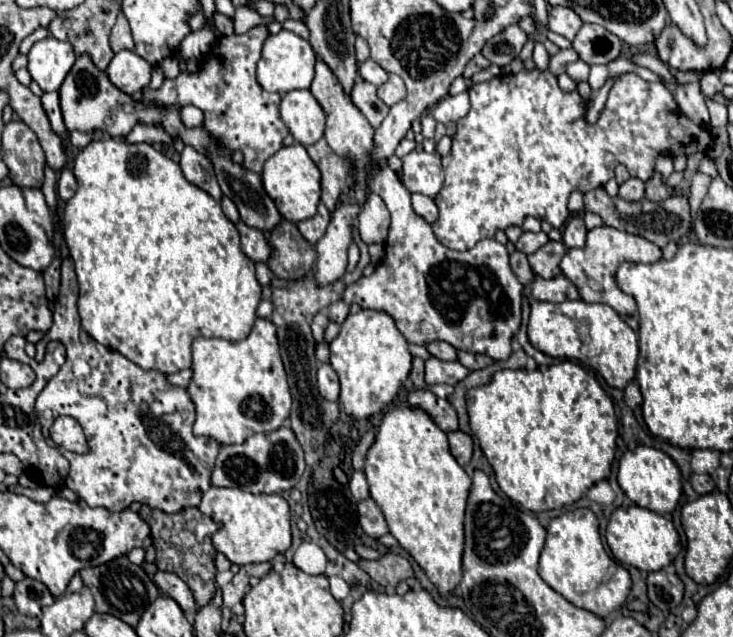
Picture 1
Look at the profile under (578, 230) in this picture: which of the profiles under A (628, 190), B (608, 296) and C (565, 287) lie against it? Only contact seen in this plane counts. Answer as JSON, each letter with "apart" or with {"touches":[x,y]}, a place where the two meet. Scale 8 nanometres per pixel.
{"A":"apart","B":{"touches":[578,246]},"C":"apart"}

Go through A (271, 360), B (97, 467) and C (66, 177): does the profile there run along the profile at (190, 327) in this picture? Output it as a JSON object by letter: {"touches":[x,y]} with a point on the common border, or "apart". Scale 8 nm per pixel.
{"A":{"touches":[217,337]},"B":{"touches":[95,339]},"C":{"touches":[76,181]}}

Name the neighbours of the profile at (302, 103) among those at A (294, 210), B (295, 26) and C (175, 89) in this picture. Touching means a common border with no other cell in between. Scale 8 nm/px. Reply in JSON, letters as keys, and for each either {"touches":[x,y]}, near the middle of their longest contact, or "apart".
{"A":{"touches":[300,143]},"B":"apart","C":{"touches":[281,117]}}

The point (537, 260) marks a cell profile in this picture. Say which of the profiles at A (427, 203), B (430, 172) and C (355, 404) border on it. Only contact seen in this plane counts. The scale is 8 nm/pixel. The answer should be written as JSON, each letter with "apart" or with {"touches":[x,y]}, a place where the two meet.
{"A":"apart","B":"apart","C":"apart"}

